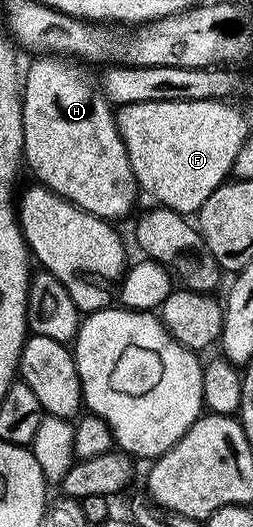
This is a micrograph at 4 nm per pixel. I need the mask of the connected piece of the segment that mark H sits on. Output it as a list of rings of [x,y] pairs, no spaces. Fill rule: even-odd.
[[[38,56],[29,63],[26,84],[22,88],[24,112],[25,165],[43,186],[67,198],[72,204],[95,214],[97,218],[122,218],[134,206],[140,187],[128,158],[118,120],[99,83],[81,61],[65,56]]]

